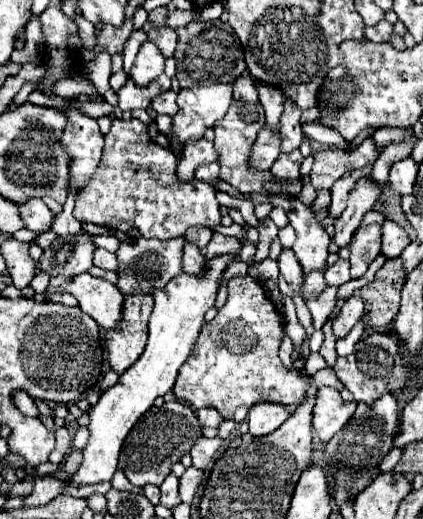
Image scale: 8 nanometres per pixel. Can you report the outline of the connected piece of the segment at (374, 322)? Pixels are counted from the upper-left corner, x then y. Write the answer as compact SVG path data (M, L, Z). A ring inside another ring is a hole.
M389 259L381 271L377 271L375 281L365 285L363 289L355 291L365 301L365 309L369 311L367 325L369 327L383 327L391 323L399 311L401 287L405 275L401 271L401 259Z

